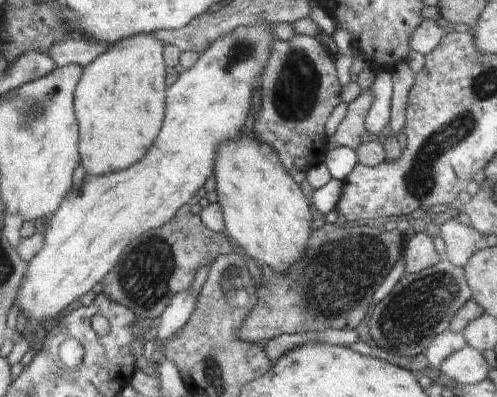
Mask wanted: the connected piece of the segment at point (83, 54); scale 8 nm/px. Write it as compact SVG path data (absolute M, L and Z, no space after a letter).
M71 34L57 45L54 45L47 54L55 60L57 67L77 64L82 67L88 66L103 52L111 49L114 44L101 44L93 42L82 35Z

